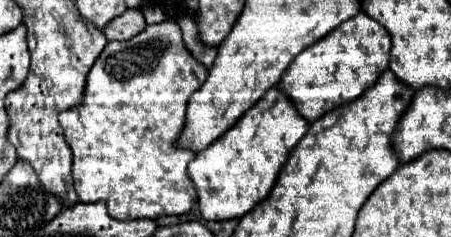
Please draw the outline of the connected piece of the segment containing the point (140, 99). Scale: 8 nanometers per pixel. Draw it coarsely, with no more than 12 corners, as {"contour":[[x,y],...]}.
{"contour":[[175,21],[107,43],[59,113],[83,203],[187,213],[207,69]]}

